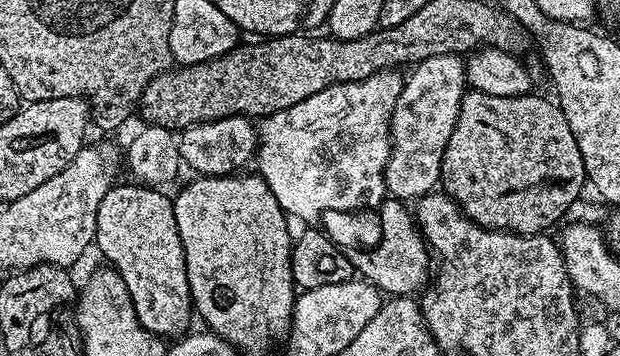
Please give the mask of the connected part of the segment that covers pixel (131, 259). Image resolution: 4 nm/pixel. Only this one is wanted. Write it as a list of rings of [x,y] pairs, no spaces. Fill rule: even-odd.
[[[142,184],[133,186],[112,185],[97,208],[97,232],[94,245],[108,258],[110,265],[125,280],[127,295],[131,297],[131,306],[137,320],[148,330],[164,340],[178,340],[192,329],[193,303],[189,276],[185,268],[185,248],[177,232],[175,204],[170,197],[166,198],[162,189]]]

